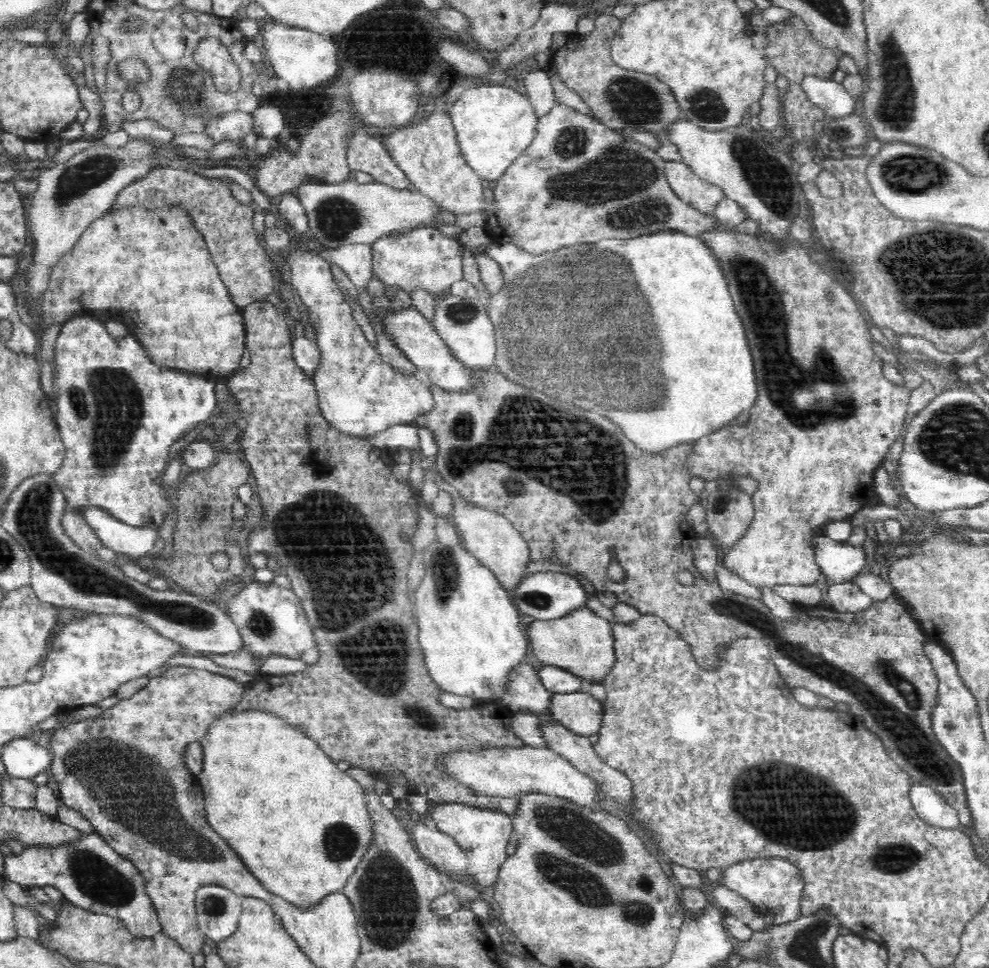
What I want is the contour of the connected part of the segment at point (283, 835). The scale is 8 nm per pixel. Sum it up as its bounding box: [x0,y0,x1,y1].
[197,709,374,909]

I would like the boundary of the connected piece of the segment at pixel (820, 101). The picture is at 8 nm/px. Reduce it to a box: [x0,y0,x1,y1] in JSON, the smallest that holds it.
[802,76,858,117]

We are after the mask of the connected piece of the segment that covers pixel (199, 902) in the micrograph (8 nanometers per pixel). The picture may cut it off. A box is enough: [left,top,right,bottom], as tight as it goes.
[195,884,243,948]

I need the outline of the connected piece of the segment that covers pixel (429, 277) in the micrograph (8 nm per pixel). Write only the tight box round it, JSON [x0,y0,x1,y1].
[372,228,462,299]

